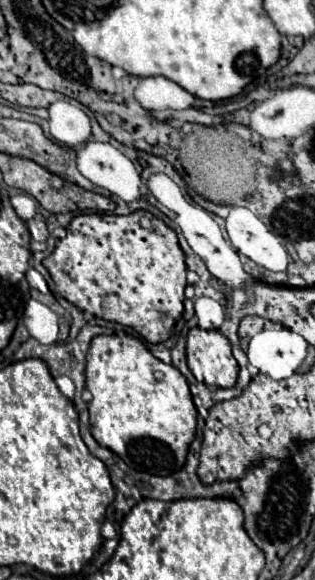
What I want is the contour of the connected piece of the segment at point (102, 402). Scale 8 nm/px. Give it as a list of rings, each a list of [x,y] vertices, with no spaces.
[[[99,335],[91,341],[91,349],[87,352],[85,380],[86,388],[93,395],[88,404],[91,435],[101,447],[115,451],[129,467],[151,475],[165,477],[169,473],[177,473],[185,465],[189,445],[197,433],[197,409],[193,405],[187,379],[179,369],[155,359],[151,351],[135,337]]]

